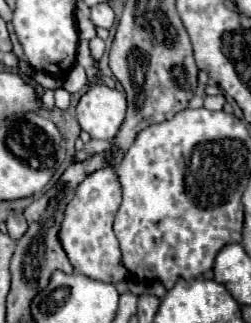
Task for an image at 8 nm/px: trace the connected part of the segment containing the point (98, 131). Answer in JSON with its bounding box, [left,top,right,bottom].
[75,82,127,140]

